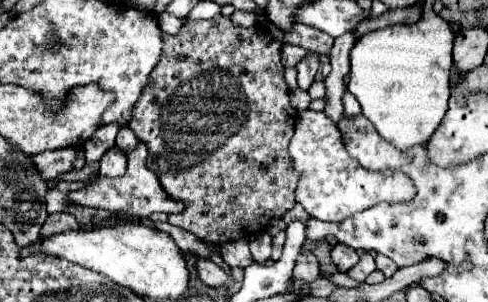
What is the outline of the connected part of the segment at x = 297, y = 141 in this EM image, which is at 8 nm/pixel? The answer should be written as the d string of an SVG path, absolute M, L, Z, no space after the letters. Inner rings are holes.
M303 110L299 112L297 124L295 124L295 136L291 138L289 144L289 152L295 164L295 170L301 174L301 180L297 184L295 190L295 200L309 212L309 216L323 220L323 222L339 222L345 220L347 216L367 210L369 206L373 206L375 202L409 202L415 196L415 188L411 184L411 180L397 170L383 170L383 172L373 172L363 168L361 164L357 164L347 150L341 144L341 132L339 128L331 126L331 120L327 120L327 116L323 112L313 112L313 110Z

